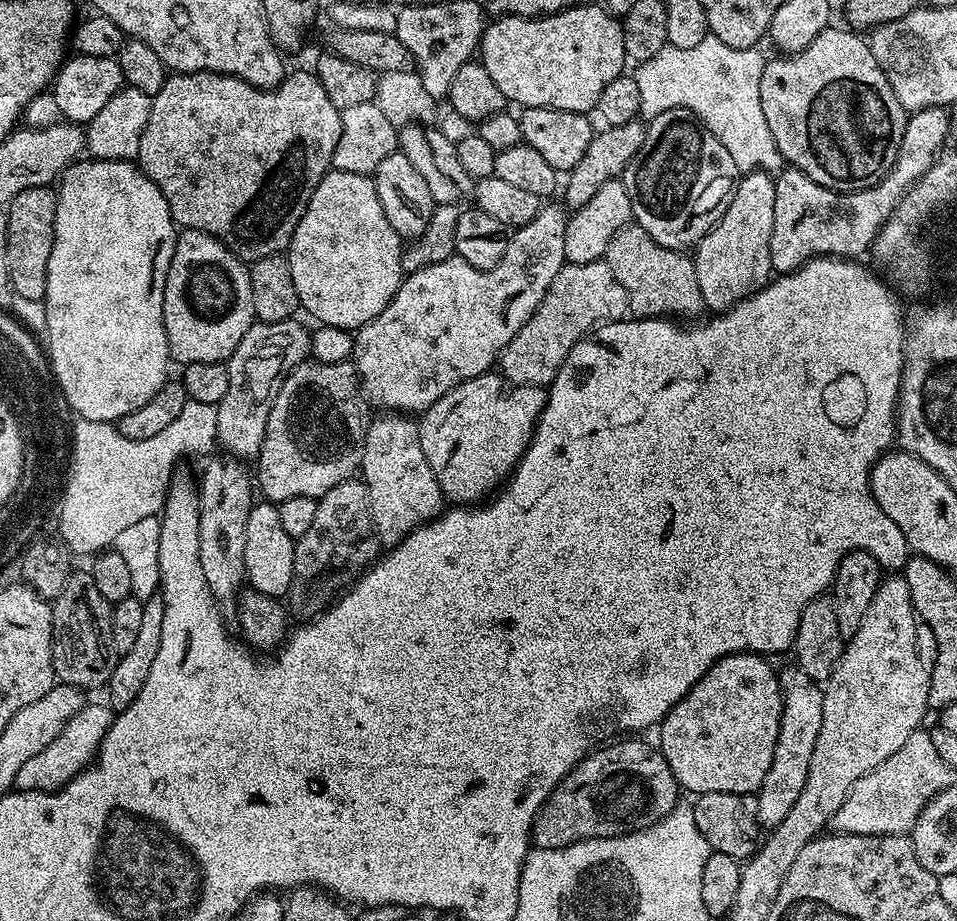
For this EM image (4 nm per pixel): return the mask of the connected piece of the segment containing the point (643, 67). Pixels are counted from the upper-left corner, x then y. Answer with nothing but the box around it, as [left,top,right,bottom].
[635,34,786,173]

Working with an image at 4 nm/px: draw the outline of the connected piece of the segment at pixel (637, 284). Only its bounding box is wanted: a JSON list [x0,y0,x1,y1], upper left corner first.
[603,222,705,318]

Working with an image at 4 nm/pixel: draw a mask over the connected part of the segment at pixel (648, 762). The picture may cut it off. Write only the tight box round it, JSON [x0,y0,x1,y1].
[532,738,678,850]

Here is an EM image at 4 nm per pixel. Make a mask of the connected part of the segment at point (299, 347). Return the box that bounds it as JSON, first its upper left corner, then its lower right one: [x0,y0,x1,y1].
[216,318,312,458]

